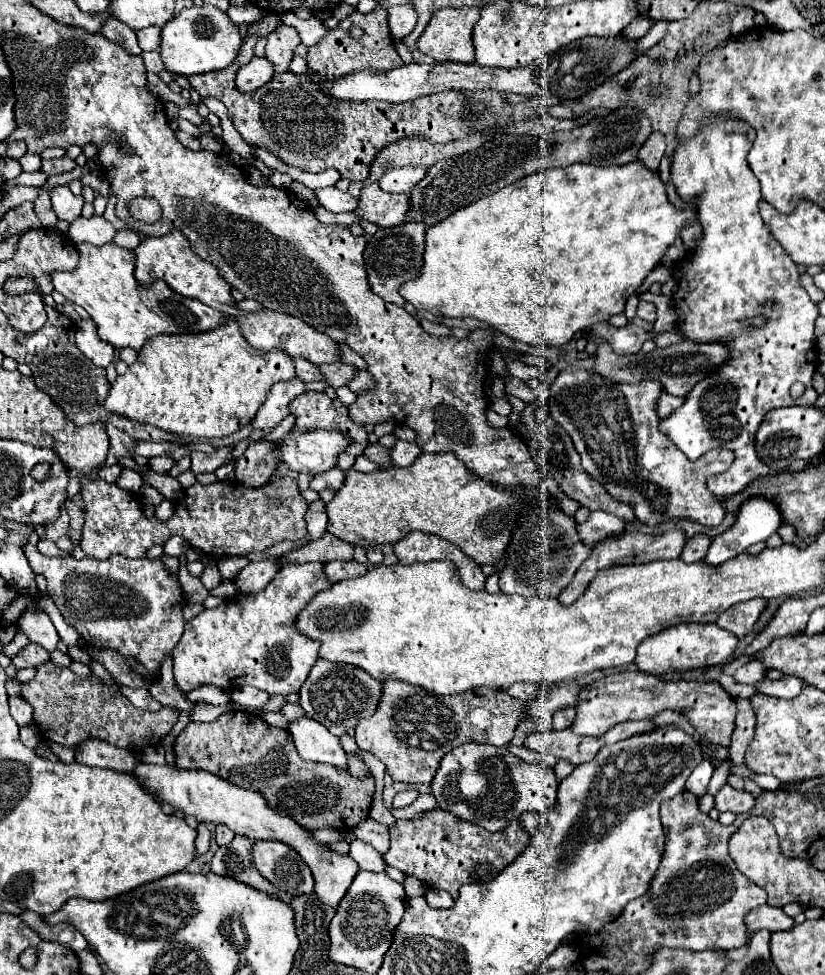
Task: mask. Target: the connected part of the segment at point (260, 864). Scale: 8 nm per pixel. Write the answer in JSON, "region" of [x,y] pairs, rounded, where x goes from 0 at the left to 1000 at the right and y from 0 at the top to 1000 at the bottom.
{"region":[[[312,862],[304,870],[307,886],[331,909],[353,919],[377,917],[379,898],[375,888],[353,868],[333,862]]]}

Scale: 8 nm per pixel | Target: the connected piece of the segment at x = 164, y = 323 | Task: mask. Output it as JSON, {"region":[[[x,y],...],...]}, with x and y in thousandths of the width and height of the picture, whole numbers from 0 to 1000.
{"region":[[[137,248],[125,252],[93,250],[93,256],[98,261],[96,273],[88,279],[64,279],[64,291],[86,312],[96,312],[108,320],[125,351],[168,361],[181,347],[193,343],[241,343],[270,334],[273,324],[268,320],[210,299],[198,287],[171,295],[161,283],[164,263],[159,256],[149,256]]]}

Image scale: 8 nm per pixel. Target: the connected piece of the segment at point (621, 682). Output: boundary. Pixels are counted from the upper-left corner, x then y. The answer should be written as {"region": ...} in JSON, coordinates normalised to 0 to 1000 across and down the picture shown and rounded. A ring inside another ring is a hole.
{"region":[[[743,689],[724,697],[716,706],[704,712],[699,734],[692,749],[697,753],[728,757],[741,745],[760,738],[787,738],[804,728],[825,730],[847,753],[850,765],[884,765],[891,749],[893,720],[886,716],[872,699],[833,699],[833,697],[801,697],[779,689]]]}

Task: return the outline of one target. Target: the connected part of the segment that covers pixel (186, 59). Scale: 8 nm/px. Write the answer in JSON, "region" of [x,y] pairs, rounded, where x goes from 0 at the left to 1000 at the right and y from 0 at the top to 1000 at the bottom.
{"region":[[[232,6],[219,10],[207,23],[202,23],[195,29],[195,47],[193,57],[200,66],[200,70],[210,76],[219,78],[234,78],[246,76],[256,72],[275,70],[285,64],[285,57],[290,55],[295,39],[290,35],[290,29],[275,18],[273,12],[268,12],[261,6]]]}

